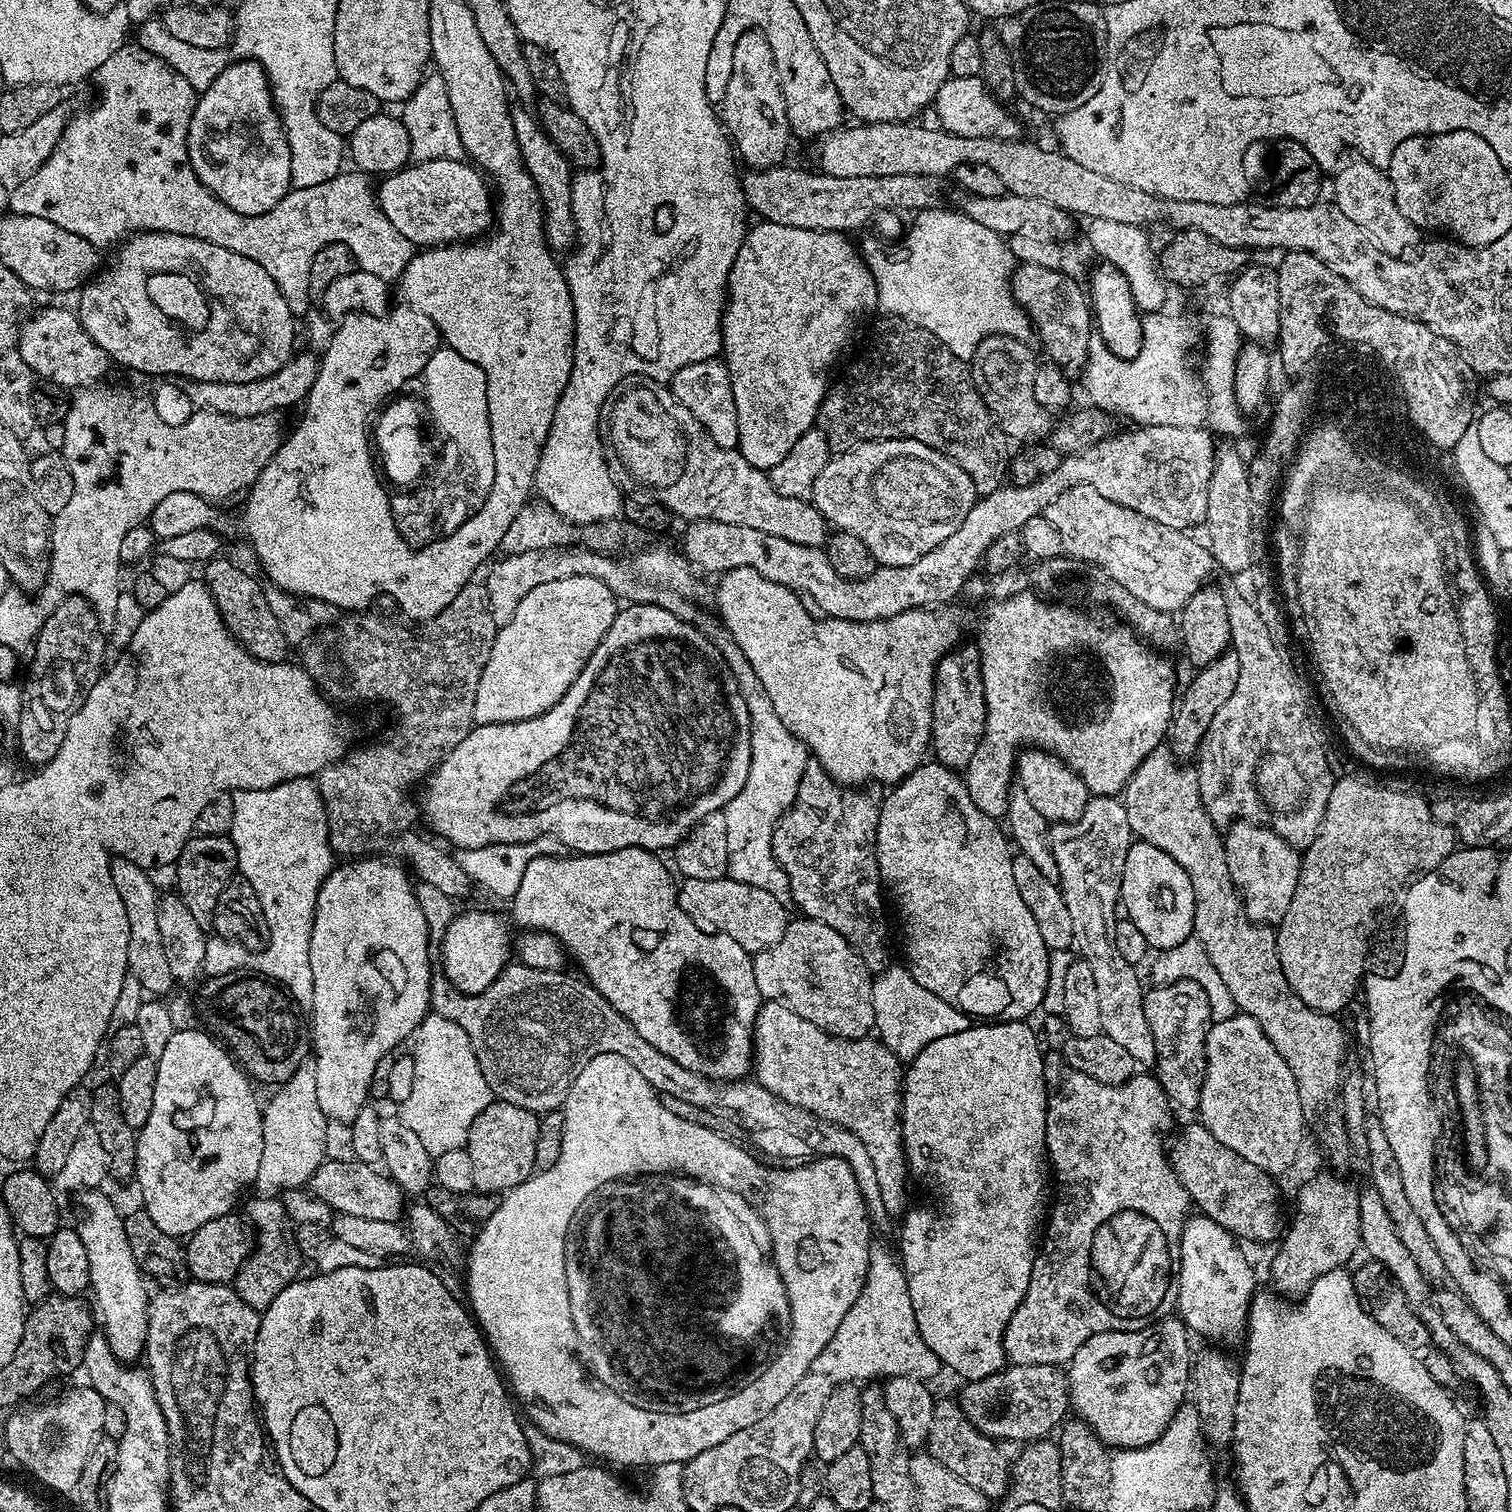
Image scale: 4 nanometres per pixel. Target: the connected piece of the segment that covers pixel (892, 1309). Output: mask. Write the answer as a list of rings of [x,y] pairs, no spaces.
[[[873,1243],[868,1249],[868,1273],[864,1275],[868,1296],[860,1292],[856,1299],[862,1302],[862,1344],[838,1344],[831,1336],[816,1359],[815,1367],[827,1375],[833,1385],[876,1382],[890,1376],[932,1378],[937,1375],[932,1368],[937,1358],[920,1337],[901,1261],[893,1253],[892,1256],[880,1244]]]

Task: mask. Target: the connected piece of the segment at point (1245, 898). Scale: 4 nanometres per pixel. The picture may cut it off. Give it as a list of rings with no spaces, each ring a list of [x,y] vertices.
[[[1237,820],[1223,833],[1222,839],[1224,841],[1222,864],[1230,870],[1230,878],[1240,894],[1240,901],[1244,904],[1244,912],[1255,924],[1279,925],[1290,907],[1290,898],[1294,898],[1294,890],[1298,886],[1301,853],[1291,848],[1271,828],[1251,820]]]

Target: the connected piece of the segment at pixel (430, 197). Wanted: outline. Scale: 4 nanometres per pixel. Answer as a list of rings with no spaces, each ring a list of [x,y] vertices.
[[[463,159],[422,160],[413,163],[413,168],[405,166],[398,174],[381,179],[384,181],[378,184],[380,209],[398,234],[413,246],[456,246],[483,237],[493,227],[484,184],[476,180],[477,169],[464,163]]]

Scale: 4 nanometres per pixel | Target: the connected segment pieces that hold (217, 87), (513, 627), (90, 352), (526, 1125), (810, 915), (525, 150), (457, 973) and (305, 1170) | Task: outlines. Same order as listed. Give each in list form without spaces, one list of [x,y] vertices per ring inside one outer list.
[[[240,58],[237,64],[228,64],[216,77],[212,80],[212,85],[205,92],[201,91],[196,98],[196,105],[192,111],[190,118],[190,130],[188,131],[188,157],[192,163],[194,174],[198,174],[198,178],[210,189],[210,191],[221,200],[226,206],[230,206],[230,210],[234,210],[238,214],[246,214],[247,216],[257,216],[258,214],[266,214],[270,210],[274,210],[274,206],[278,206],[278,202],[282,202],[284,195],[292,188],[292,179],[290,178],[290,146],[288,139],[284,133],[284,124],[280,120],[280,113],[276,106],[276,101],[272,98],[273,87],[268,82],[268,75],[264,73],[261,64],[256,63],[251,58]]]
[[[558,578],[535,587],[519,602],[513,617],[498,628],[494,650],[478,682],[473,721],[509,724],[553,708],[602,642],[603,632],[610,630],[617,611],[617,597],[598,578]]]
[[[58,306],[44,308],[34,320],[25,319],[21,323],[16,350],[37,377],[66,390],[99,383],[99,379],[110,367],[108,356],[86,334],[79,317],[73,311],[71,313]]]
[[[493,1099],[491,1104],[474,1118],[468,1127],[468,1143],[470,1163],[474,1169],[474,1189],[485,1194],[503,1194],[512,1188],[518,1187],[529,1176],[533,1175],[536,1163],[534,1162],[534,1146],[538,1142],[538,1122],[540,1116],[530,1110],[522,1110],[522,1106],[514,1106],[505,1100]]]
[[[808,762],[804,765],[804,773],[800,779],[796,801],[794,801],[791,808],[780,817],[780,821],[776,824],[776,829],[772,835],[772,854],[780,864],[780,869],[788,875],[788,896],[790,900],[793,900],[793,902],[804,911],[801,913],[803,913],[807,919],[822,922],[826,926],[830,926],[830,930],[842,934],[842,938],[846,938],[846,942],[856,949],[856,953],[864,959],[864,964],[868,967],[868,971],[873,974],[883,972],[886,967],[886,961],[884,961],[884,904],[886,908],[886,900],[882,895],[880,871],[876,865],[876,827],[878,826],[879,817],[880,804],[877,803],[877,801],[872,801],[871,798],[864,793],[864,790],[857,790],[852,786],[838,784],[828,777],[828,771],[826,771],[822,765],[815,762]]]
[[[513,111],[511,113],[512,124],[516,128],[516,139],[518,141],[518,156],[524,159],[528,167],[527,175],[531,183],[538,189],[538,200],[546,213],[546,236],[549,241],[558,240],[564,246],[573,239],[574,225],[572,214],[572,177],[573,173],[568,172],[570,161],[563,156],[548,137],[538,127],[537,121],[531,115],[524,112]]]
[[[464,912],[453,915],[440,940],[440,960],[444,963],[442,975],[464,995],[486,990],[510,962],[508,928],[492,912]]]
[[[305,1062],[294,1070],[288,1081],[281,1083],[275,1089],[269,1104],[262,1108],[264,1121],[264,1145],[262,1146],[262,1168],[265,1173],[263,1191],[275,1193],[275,1188],[284,1188],[288,1180],[295,1176],[311,1177],[319,1164],[324,1163],[326,1153],[324,1147],[328,1144],[329,1121],[323,1110],[318,1106],[316,1093],[316,1066],[315,1063]]]

